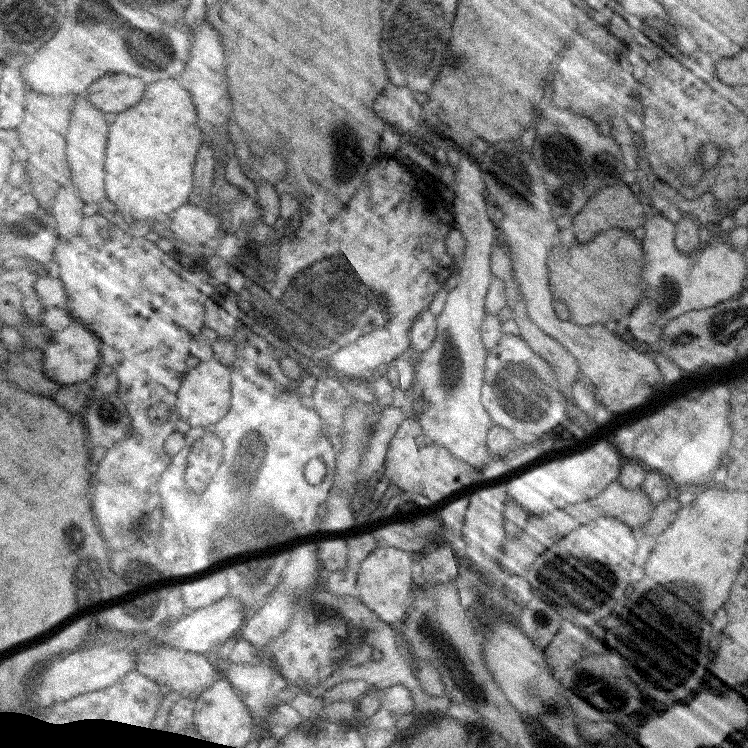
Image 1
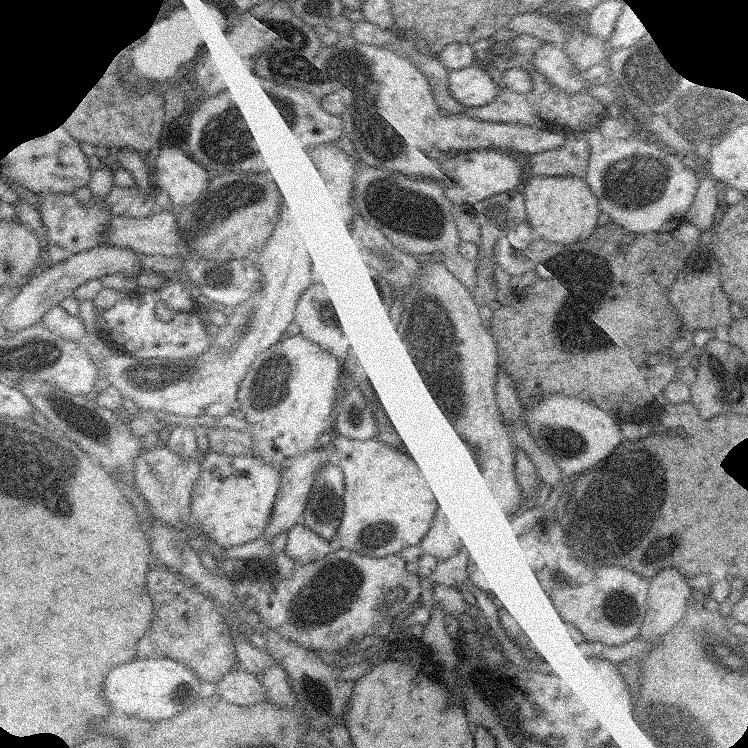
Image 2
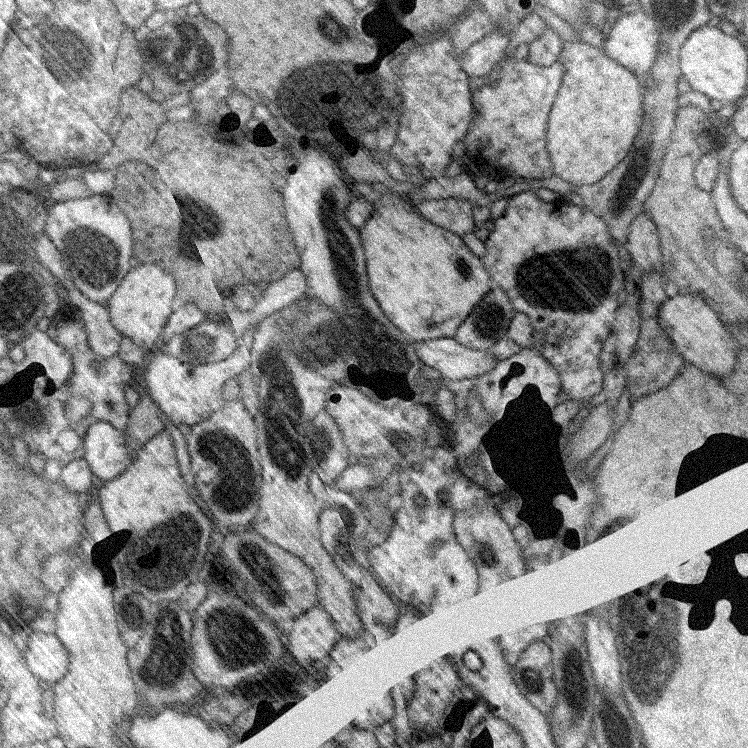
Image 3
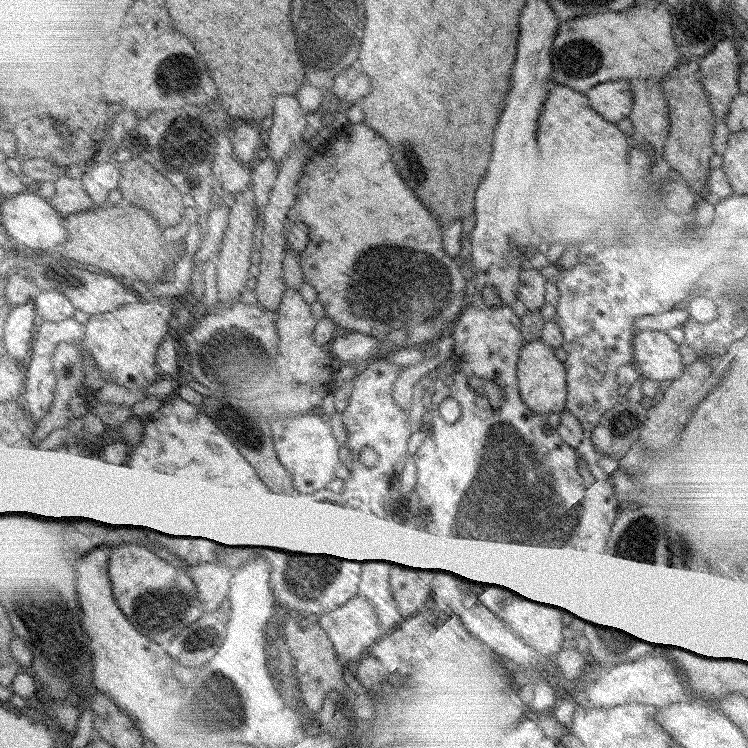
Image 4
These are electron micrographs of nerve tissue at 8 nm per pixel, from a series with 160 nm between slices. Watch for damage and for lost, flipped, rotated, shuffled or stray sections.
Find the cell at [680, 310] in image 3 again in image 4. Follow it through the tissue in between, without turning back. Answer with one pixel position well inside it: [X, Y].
[657, 357]

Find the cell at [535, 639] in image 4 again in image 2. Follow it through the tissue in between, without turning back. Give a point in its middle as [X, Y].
[207, 385]

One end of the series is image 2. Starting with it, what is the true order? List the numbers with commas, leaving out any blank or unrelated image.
2, 3, 1, 4

